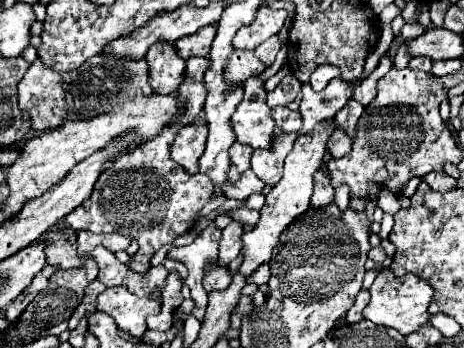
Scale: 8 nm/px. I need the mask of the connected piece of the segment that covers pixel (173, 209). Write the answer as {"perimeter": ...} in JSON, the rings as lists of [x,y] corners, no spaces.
{"perimeter":[[[168,125],[164,133],[114,161],[96,181],[90,199],[66,217],[66,223],[72,229],[90,229],[92,233],[126,233],[136,239],[140,249],[132,257],[130,269],[140,273],[148,271],[152,255],[162,245],[172,243],[194,225],[198,211],[212,195],[212,181],[206,175],[186,173],[170,157],[170,145],[182,127],[184,125]]]}

